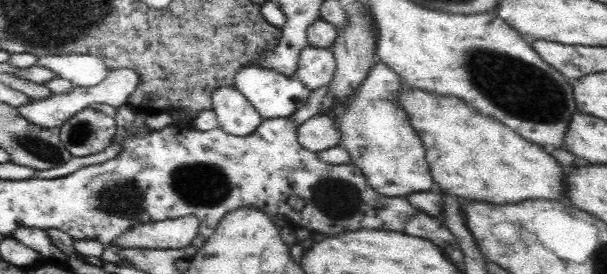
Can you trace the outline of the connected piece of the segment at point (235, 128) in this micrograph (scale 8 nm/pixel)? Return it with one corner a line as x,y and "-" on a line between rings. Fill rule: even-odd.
234,85
220,86
212,92
212,109
219,126
236,137
251,134
262,121
257,109

